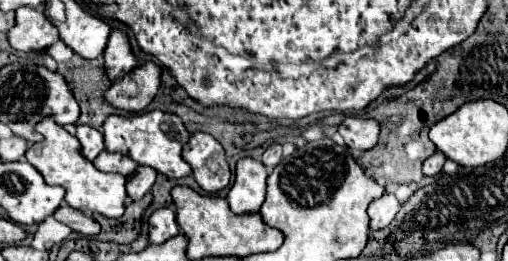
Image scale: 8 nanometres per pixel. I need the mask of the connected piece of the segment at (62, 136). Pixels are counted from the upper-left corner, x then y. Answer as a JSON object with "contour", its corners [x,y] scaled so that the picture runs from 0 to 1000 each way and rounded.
{"contour":[[[91,452],[71,475],[71,498],[87,521],[83,544],[63,552],[51,575],[51,613],[83,667],[91,705],[122,713],[130,728],[130,782],[161,812],[193,812],[209,835],[236,835],[244,820],[248,682],[232,667],[205,667],[185,644],[177,613],[161,598],[154,529],[134,513],[106,452]]]}

